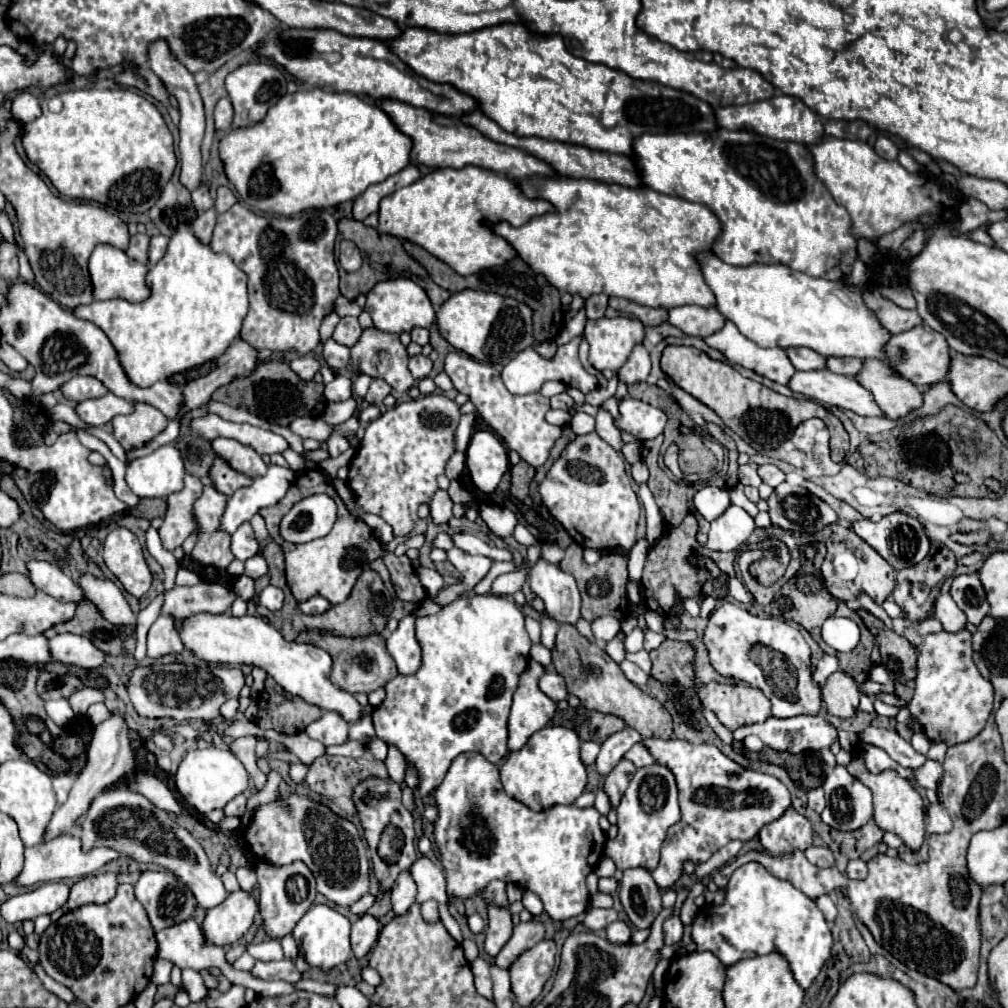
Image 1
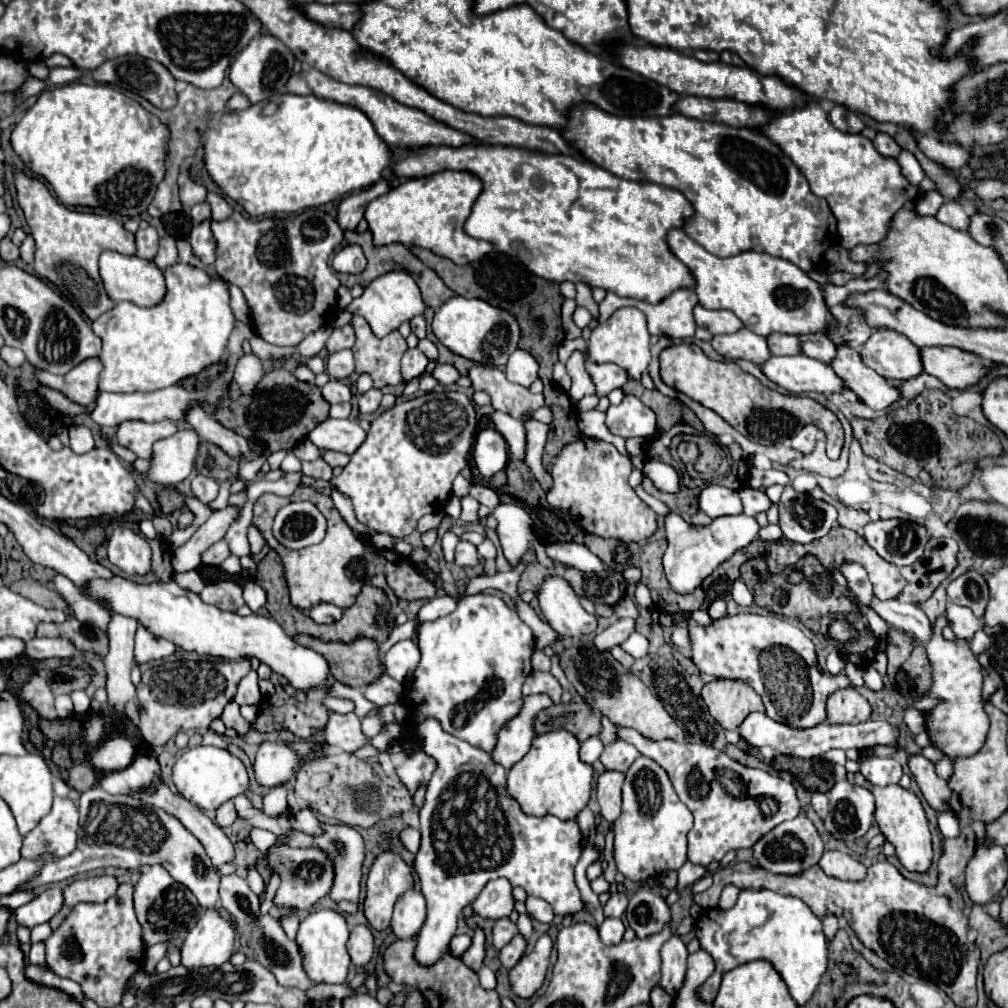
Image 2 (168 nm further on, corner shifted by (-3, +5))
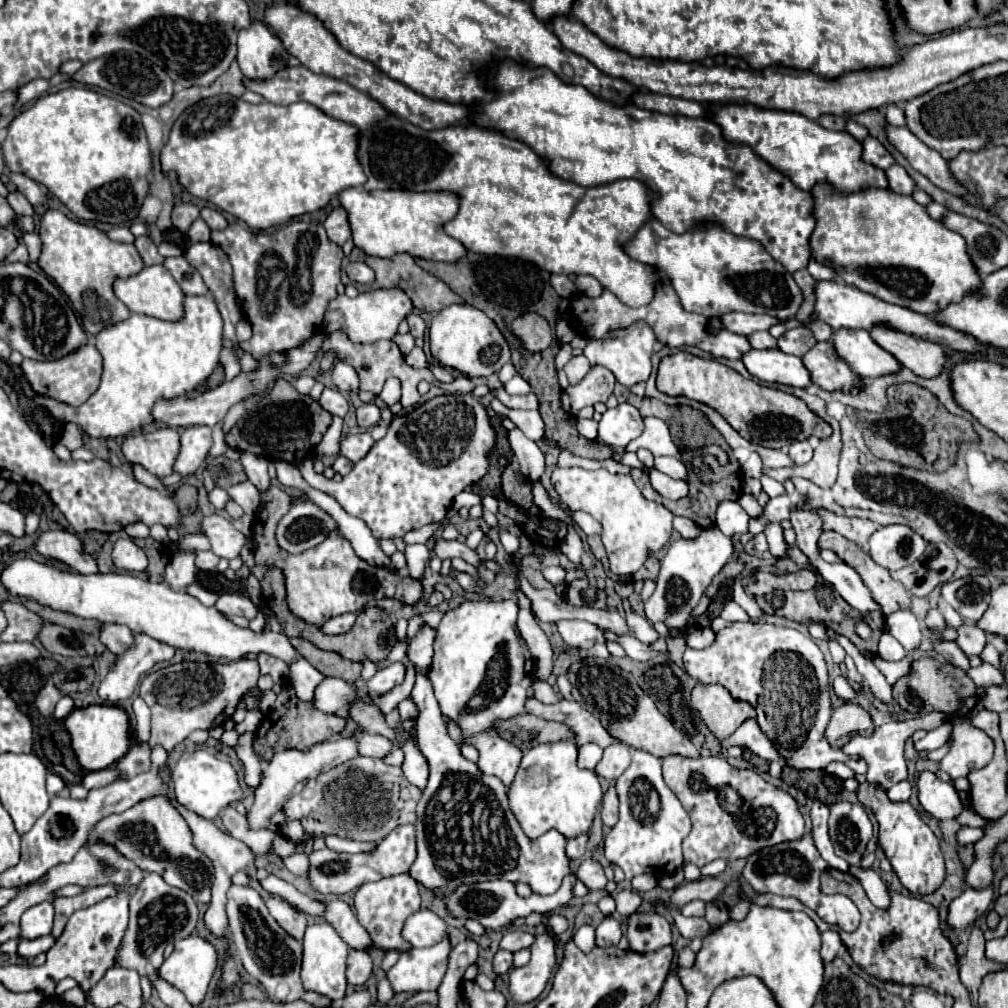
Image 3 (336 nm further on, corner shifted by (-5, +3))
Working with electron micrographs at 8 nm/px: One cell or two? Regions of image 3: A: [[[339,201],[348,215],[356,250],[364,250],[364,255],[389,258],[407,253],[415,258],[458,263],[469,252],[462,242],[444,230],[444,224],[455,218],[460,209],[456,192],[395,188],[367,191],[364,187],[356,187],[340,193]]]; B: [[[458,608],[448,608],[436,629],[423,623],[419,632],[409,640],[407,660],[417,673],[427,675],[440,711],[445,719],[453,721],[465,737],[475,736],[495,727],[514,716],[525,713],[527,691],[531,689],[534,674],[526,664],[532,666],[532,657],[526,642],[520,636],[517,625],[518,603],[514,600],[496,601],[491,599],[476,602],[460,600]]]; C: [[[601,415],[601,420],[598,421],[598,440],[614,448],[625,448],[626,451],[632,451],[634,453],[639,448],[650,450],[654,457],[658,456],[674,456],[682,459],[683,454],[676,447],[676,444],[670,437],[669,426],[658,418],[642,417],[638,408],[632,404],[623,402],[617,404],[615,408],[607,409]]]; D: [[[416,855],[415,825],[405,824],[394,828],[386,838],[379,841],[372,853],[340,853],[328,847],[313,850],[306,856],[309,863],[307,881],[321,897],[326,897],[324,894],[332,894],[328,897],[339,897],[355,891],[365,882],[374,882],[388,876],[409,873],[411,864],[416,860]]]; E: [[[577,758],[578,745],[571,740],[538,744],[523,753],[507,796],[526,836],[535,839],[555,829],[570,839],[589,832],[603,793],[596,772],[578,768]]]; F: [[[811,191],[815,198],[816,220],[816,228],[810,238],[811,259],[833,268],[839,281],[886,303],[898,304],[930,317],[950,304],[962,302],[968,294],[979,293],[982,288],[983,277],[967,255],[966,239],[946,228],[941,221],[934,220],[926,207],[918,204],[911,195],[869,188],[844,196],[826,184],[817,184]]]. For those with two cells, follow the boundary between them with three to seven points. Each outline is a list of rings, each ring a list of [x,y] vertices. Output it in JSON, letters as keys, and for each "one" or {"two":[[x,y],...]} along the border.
{"A":"one","B":{"two":[[436,629],[432,642],[432,658],[427,675]]},"C":{"two":[[645,418],[641,433],[632,439],[625,446],[625,449]]},"D":"one","E":"one","F":"one"}

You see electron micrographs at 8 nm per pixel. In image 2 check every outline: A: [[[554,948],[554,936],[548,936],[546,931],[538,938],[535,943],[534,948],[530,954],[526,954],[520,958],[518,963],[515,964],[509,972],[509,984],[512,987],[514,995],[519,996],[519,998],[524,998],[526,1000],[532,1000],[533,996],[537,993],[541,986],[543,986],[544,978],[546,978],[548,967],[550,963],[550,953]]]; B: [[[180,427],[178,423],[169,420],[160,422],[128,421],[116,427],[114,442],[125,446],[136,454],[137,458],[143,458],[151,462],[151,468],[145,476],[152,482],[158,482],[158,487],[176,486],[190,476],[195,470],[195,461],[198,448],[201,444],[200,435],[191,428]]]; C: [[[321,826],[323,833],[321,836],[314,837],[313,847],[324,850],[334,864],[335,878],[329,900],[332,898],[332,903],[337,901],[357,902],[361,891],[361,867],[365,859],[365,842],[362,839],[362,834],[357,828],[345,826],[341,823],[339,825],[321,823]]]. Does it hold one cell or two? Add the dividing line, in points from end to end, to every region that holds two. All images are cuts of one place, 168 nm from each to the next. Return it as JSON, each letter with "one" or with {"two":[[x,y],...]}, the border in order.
{"A":"one","B":{"two":[[180,427],[171,435],[157,440],[152,445],[152,455],[149,460]]},"C":"one"}

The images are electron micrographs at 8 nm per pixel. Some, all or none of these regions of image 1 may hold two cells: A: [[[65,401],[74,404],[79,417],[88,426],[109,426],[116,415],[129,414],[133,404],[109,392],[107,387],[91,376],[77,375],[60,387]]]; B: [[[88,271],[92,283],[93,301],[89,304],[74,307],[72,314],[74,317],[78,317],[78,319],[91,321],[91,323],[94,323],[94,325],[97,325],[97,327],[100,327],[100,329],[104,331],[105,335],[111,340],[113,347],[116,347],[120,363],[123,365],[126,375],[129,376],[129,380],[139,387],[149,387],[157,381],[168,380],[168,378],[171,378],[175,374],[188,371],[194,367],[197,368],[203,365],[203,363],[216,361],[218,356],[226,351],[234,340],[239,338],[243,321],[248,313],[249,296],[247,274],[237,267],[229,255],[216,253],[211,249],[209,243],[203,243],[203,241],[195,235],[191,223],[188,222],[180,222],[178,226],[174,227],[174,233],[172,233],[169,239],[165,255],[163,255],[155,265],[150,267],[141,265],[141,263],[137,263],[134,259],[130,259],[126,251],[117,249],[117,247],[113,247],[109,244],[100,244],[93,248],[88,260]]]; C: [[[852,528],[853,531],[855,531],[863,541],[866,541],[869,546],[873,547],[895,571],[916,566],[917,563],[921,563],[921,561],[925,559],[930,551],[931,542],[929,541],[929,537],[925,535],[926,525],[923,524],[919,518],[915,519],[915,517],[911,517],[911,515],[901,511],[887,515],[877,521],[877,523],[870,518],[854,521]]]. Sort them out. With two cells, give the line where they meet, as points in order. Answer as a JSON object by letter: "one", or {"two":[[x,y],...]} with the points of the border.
{"A":{"two":[[109,392],[102,396],[85,398],[73,403]]},"B":{"two":[[149,267],[145,275],[149,293],[144,299],[134,302],[122,297],[93,300]]},"C":"one"}

